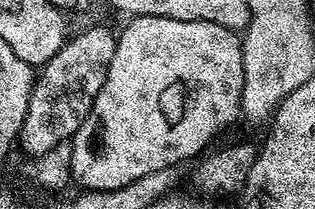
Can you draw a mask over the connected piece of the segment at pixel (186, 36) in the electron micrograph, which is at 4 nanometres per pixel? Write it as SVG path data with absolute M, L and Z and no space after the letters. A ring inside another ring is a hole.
M135 16L129 21L130 28L123 30L117 35L118 45L112 56L112 66L108 66L108 78L104 78L104 86L100 90L100 94L96 94L96 102L92 106L92 110L84 118L82 127L77 134L72 138L72 180L76 185L83 184L81 187L86 190L93 190L95 192L111 192L117 188L128 186L128 182L136 182L136 178L144 178L144 174L151 174L153 171L164 170L165 167L172 167L181 165L181 160L193 161L195 158L201 157L203 153L211 147L210 143L233 122L234 119L239 119L241 113L241 98L244 90L244 62L242 61L242 42L237 31L228 28L219 28L216 22L204 22L203 20L175 20L174 18L160 18L159 16Z

